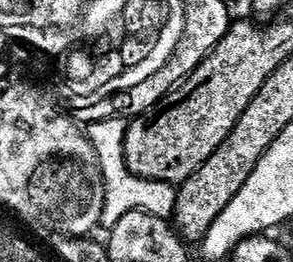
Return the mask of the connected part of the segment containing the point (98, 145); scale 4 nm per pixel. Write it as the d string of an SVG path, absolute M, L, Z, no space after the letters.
M106 116L102 120L91 120L85 125L86 137L92 142L92 150L100 162L102 181L104 182L104 206L101 223L109 226L120 218L120 214L128 214L128 210L144 210L148 214L173 217L175 185L159 180L140 178L128 170L124 162L124 134L127 121L120 116Z

